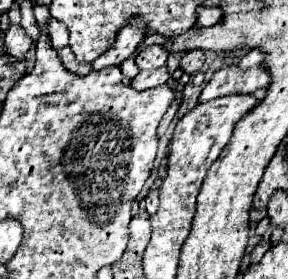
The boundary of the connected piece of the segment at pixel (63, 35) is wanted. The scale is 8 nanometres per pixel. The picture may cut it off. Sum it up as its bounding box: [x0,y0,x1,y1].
[49,17,69,49]

